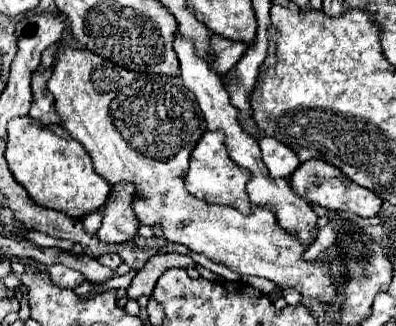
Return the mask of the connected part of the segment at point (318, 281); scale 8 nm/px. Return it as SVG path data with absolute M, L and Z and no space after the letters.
M59 47L57 57L59 61L49 79L49 91L55 97L55 109L61 115L63 127L69 131L71 137L85 145L93 159L95 171L111 185L119 181L135 183L137 197L133 201L133 209L141 223L161 225L163 237L167 241L185 245L195 253L203 253L211 261L223 263L239 275L265 277L279 287L295 287L299 293L319 297L323 303L333 301L329 271L323 271L321 267L317 269L315 263L301 261L305 247L277 225L277 219L269 209L257 207L251 215L241 215L233 207L211 205L195 199L191 193L185 191L183 183L189 167L189 157L201 135L207 131L207 123L201 111L197 111L197 101L193 99L193 93L181 83L179 77L137 75L115 63L109 63L107 59L91 51L71 47Z

